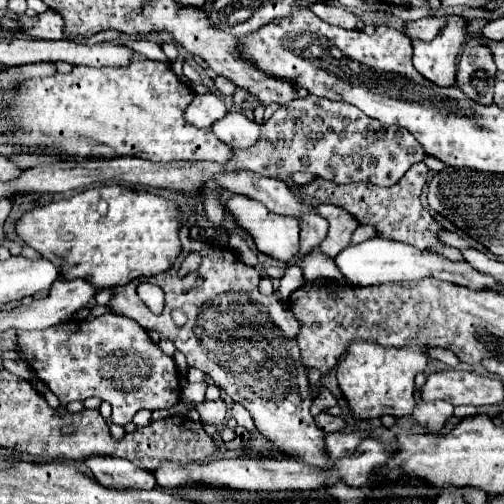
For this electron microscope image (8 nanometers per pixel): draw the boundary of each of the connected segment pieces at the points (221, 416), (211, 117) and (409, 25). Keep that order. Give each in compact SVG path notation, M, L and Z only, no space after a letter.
M215 399L215 401L201 401L195 405L195 409L201 415L201 423L209 423L209 425L223 425L227 419L227 403L223 399Z
M209 93L209 95L195 95L193 103L185 113L185 119L195 127L203 129L203 127L211 127L215 121L223 119L225 115L227 115L225 101L219 95Z
M425 17L425 19L417 19L417 21L407 21L405 23L405 35L409 39L417 39L417 41L433 41L437 37L437 31L441 31L441 27L445 25L447 17L443 19L433 19L433 17Z

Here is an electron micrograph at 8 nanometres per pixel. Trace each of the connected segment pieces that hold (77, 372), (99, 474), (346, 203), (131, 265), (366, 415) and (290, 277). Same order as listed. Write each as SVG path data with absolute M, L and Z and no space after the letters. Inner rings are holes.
M107 313L93 321L65 321L45 331L17 331L19 351L35 371L35 375L47 383L47 387L61 399L61 405L71 401L85 401L99 397L111 403L113 423L125 425L139 409L169 409L181 399L181 385L175 359L165 355L155 345L149 333L133 319ZM111 355L113 379L101 377L101 365ZM115 381L127 381L133 391L123 391Z
M93 455L87 457L85 465L101 485L111 489L153 489L155 487L153 473L139 469L137 465L121 457Z
M417 163L401 177L401 181L397 181L391 187L377 187L377 185L369 185L369 183L339 185L333 181L317 179L317 181L313 181L305 187L297 187L297 189L299 189L299 195L311 205L321 205L321 203L339 205L339 207L347 209L361 225L375 225L375 229L379 231L381 237L393 239L393 241L403 241L403 243L423 249L423 251L425 249L429 251L431 245L439 243L437 231L441 231L441 225L423 209L421 199L419 199L421 189L427 181L427 171L429 169L425 163Z
M113 185L27 211L15 231L25 245L59 267L61 279L85 279L95 289L105 289L167 271L181 253L179 219L181 211L171 201Z
M351 341L347 355L337 367L337 383L355 419L375 419L381 415L405 417L415 409L415 375L429 363L427 347L407 345L401 349L381 347L369 341Z
M287 267L287 271L285 271L285 275L281 277L281 281L279 281L279 295L287 301L289 299L289 295L295 291L295 289L299 289L301 285L303 285L305 281L303 281L303 273L301 273L301 269L299 267Z

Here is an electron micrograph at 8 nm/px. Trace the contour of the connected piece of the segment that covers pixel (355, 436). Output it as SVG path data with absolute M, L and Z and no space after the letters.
M327 433L325 435L325 445L327 445L327 455L329 457L345 457L361 445L361 439L371 437L363 433Z

